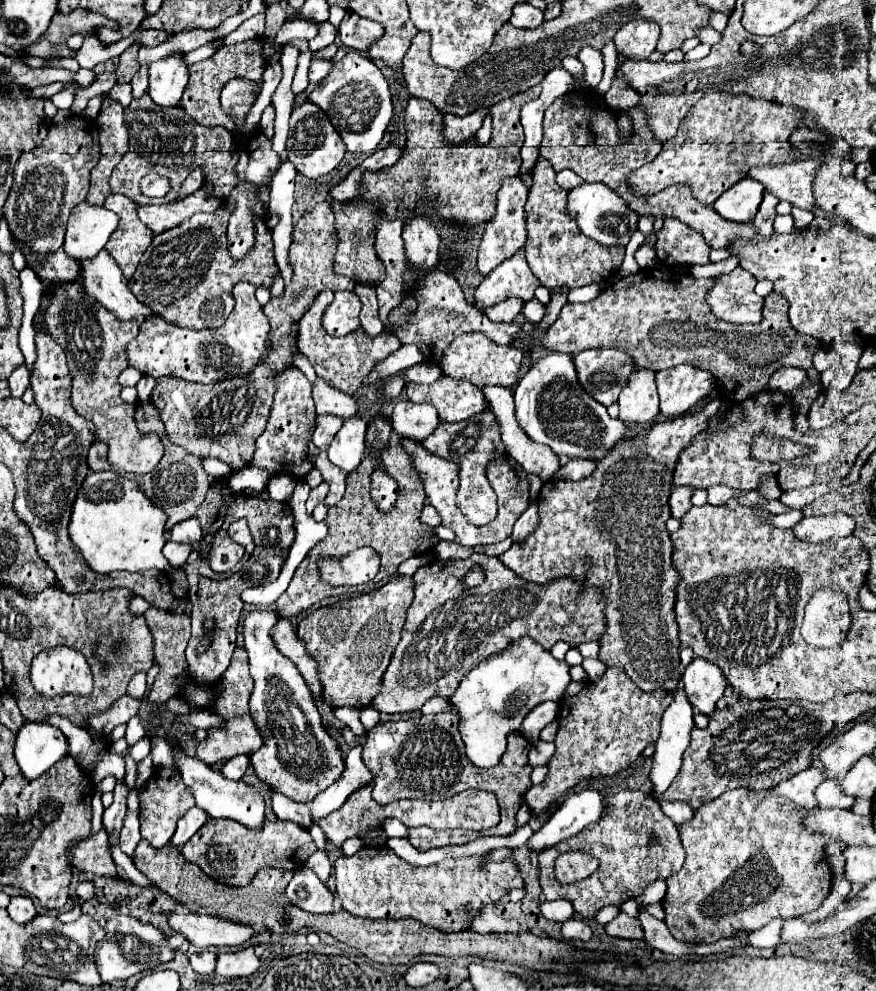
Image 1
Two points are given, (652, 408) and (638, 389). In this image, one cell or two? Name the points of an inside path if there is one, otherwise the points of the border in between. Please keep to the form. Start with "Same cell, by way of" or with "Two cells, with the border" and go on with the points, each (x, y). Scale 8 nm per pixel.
Same cell, by way of (642, 398)

